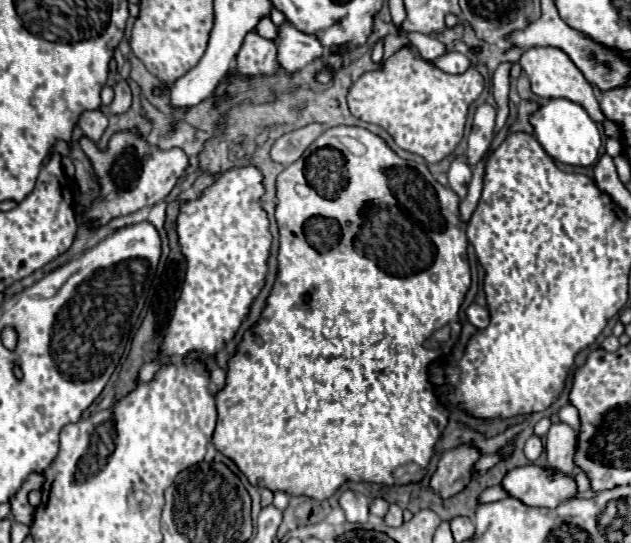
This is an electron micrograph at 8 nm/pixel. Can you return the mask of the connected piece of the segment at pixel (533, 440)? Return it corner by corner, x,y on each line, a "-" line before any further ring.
533,434
533,436
527,440
527,444
525,444
525,456
527,456
531,462
535,462
541,452
543,452
543,444
541,444
541,440

